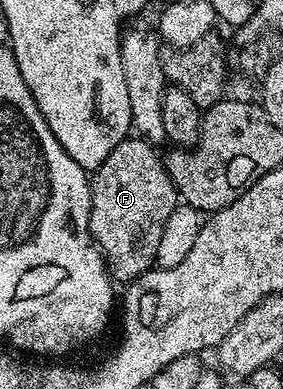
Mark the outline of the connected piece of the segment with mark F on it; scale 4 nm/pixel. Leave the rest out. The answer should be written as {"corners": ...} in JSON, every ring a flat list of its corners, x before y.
{"corners":[[140,136,127,137,91,174,89,234,105,259,110,275,121,284,146,274,156,263,163,224,167,224,167,216,179,205,177,189,165,171,162,155,153,150,156,150,154,143]]}

